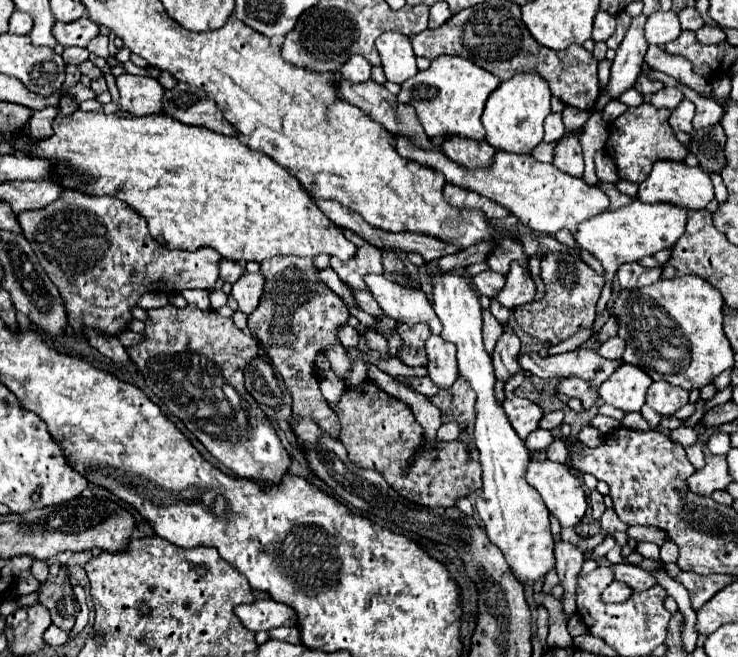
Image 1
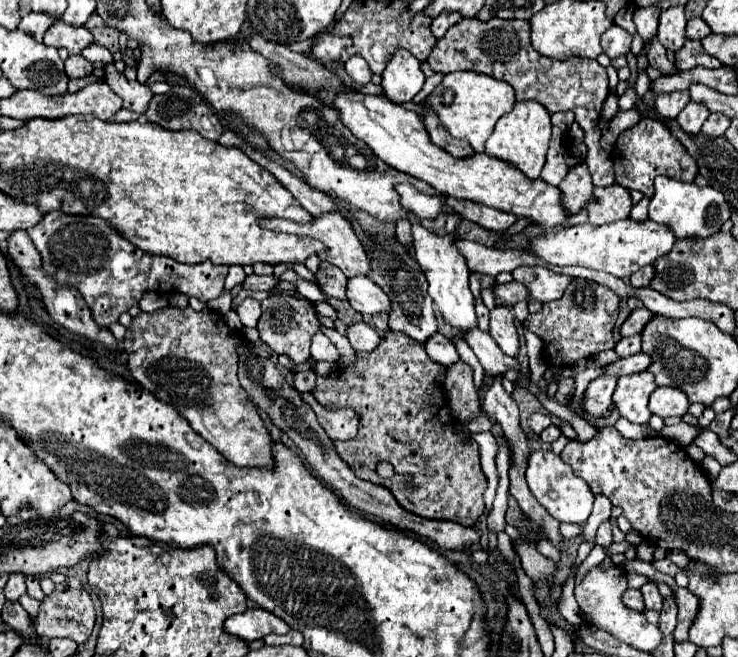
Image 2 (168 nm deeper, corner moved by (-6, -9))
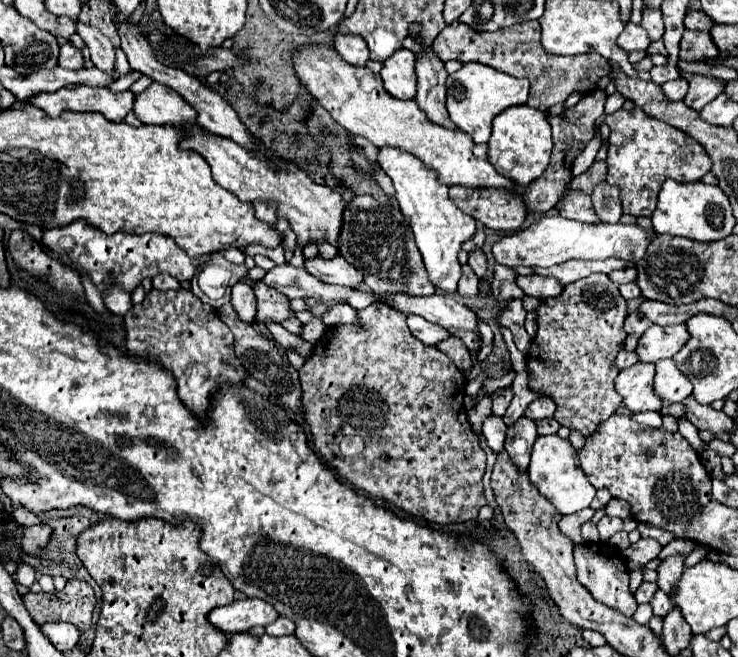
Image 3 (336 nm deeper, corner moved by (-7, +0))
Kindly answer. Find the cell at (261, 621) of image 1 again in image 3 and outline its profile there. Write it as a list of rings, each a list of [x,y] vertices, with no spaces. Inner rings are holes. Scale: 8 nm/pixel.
[[[243,598],[235,600],[227,606],[213,608],[209,612],[209,622],[225,634],[233,634],[237,630],[247,632],[253,626],[267,626],[275,622],[279,614],[267,602],[259,598]]]

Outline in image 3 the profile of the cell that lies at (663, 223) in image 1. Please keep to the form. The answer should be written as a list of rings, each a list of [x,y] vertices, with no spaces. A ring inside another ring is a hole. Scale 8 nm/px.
[[[545,216],[537,222],[533,222],[529,228],[519,230],[515,234],[503,236],[499,242],[493,244],[491,252],[495,256],[495,262],[503,266],[557,266],[561,262],[567,262],[571,258],[579,260],[605,260],[605,258],[625,258],[627,262],[639,262],[653,240],[655,234],[647,236],[647,232],[641,226],[629,226],[629,224],[599,224],[599,226],[585,226],[583,222],[573,222],[563,216]]]

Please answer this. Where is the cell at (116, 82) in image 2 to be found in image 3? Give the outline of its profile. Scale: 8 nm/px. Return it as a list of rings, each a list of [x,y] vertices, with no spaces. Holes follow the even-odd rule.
[[[75,20],[75,28],[77,28],[77,34],[83,38],[85,46],[87,46],[89,52],[91,52],[91,62],[93,62],[99,70],[113,74],[115,48],[113,48],[113,44],[109,42],[109,38],[105,38],[97,28],[87,26],[87,24],[79,22],[79,20]]]

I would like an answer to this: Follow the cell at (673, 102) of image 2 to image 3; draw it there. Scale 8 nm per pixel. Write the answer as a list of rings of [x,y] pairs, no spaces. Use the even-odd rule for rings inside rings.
[[[677,78],[677,80],[671,80],[671,82],[665,82],[661,88],[665,92],[665,96],[669,100],[683,100],[685,94],[687,94],[687,82],[683,78]]]

